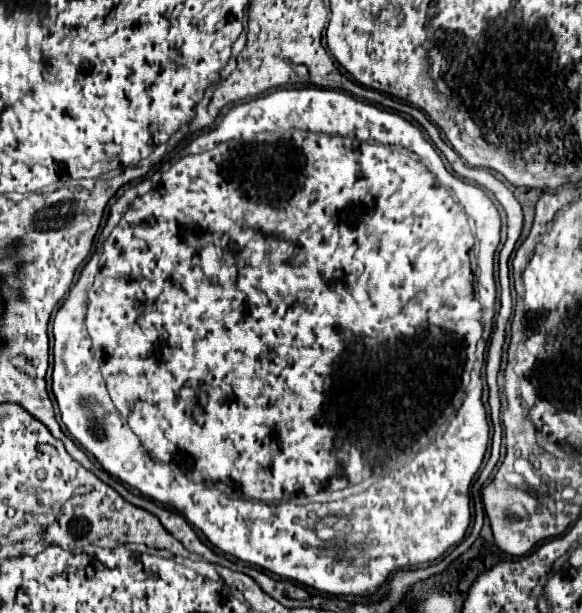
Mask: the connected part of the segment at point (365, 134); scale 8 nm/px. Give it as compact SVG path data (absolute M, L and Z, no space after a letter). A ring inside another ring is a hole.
M318 87L276 89L248 103L234 105L230 111L236 111L236 115L224 115L214 129L198 135L182 151L198 155L178 159L162 175L156 187L150 178L125 187L123 194L110 207L110 217L100 234L102 238L99 237L96 253L82 269L78 283L70 289L52 323L52 391L58 401L62 421L70 435L98 459L106 473L138 489L152 501L178 509L190 525L200 529L206 539L224 553L332 595L366 595L380 587L392 573L430 563L450 547L458 545L470 523L470 485L482 465L488 445L488 419L480 393L480 369L484 365L484 349L494 321L496 287L492 267L494 253L500 243L501 216L506 212L490 190L466 181L452 169L410 115L386 110L389 109L362 103L342 91ZM288 139L296 139L296 147L292 147L292 155L284 155L284 167L276 167L276 153L284 153L284 140ZM105 236L108 239L102 245ZM92 345L100 367L92 355ZM468 369L472 369L470 377L466 375ZM108 375L112 383L112 399L104 380ZM316 519L337 519L336 524L338 519L342 521L340 527L332 527L332 539L320 539L316 533Z

